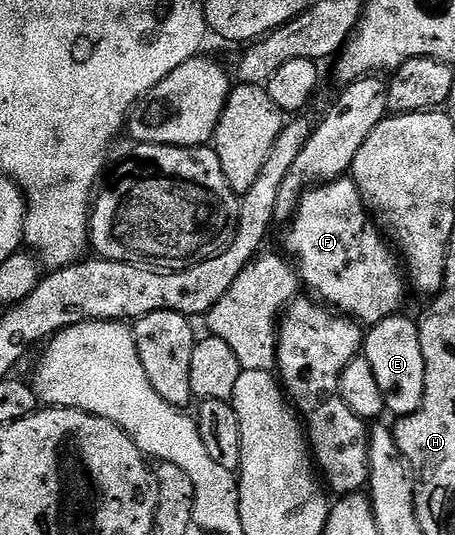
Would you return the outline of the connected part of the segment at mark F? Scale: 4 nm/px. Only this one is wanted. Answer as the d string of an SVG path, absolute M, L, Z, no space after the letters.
M351 178L330 180L307 189L301 196L300 204L287 228L283 251L294 261L303 287L309 288L313 292L309 293L317 301L355 320L361 326L382 322L386 318L397 315L403 309L400 307L404 304L406 276L402 271L401 261L393 245L380 231L380 225L376 223L372 213L364 204L355 180Z

